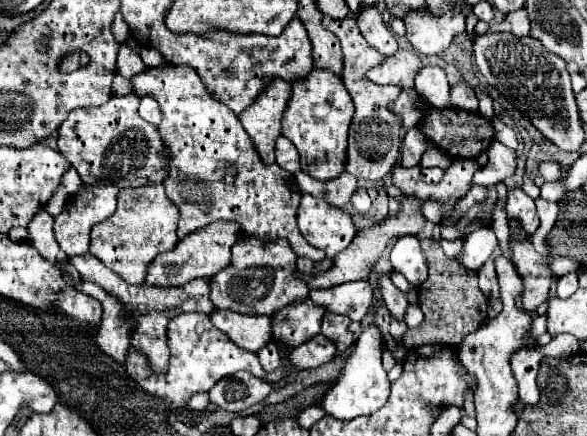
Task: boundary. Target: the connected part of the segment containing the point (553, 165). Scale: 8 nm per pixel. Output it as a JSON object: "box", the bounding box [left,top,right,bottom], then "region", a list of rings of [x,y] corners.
{"box":[540,159,560,181],"region":[[[542,159],[540,161],[540,175],[546,181],[558,181],[560,179],[560,165],[554,159]]]}

